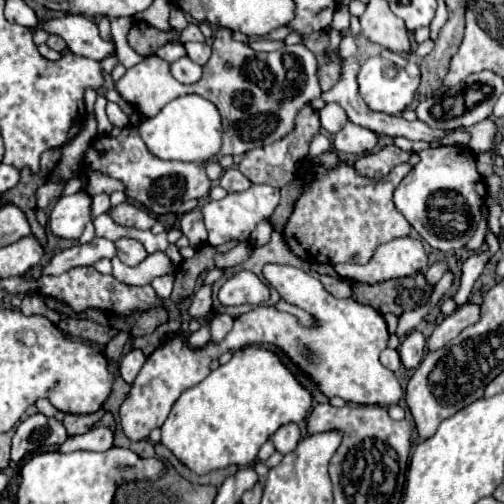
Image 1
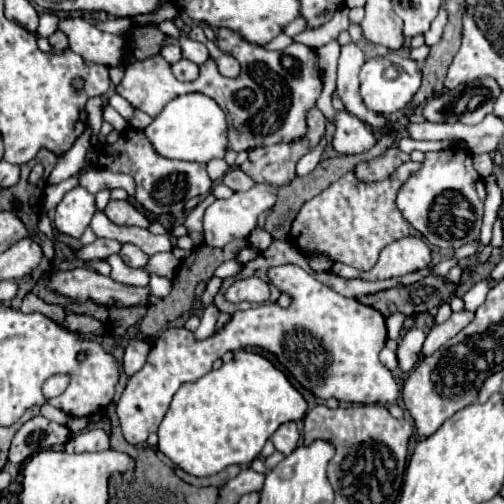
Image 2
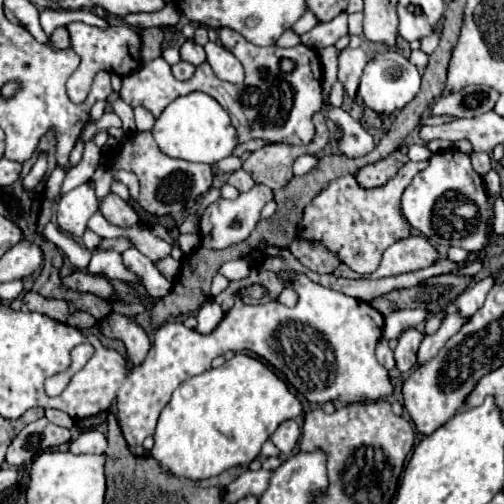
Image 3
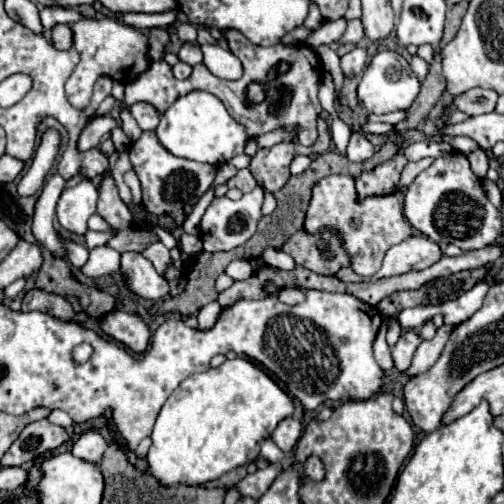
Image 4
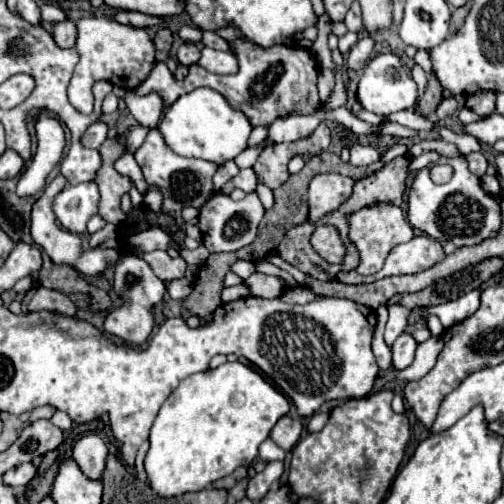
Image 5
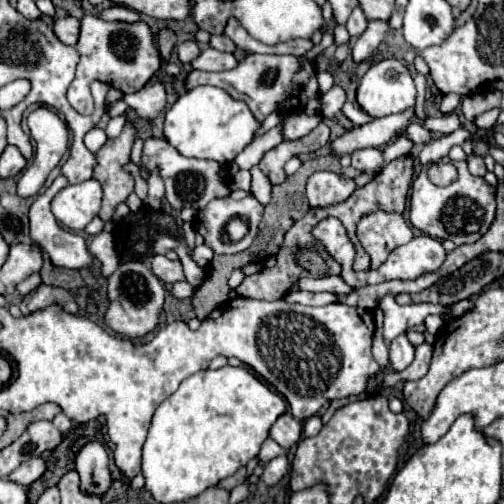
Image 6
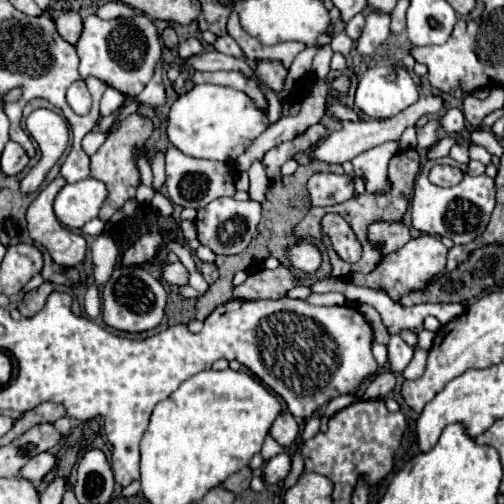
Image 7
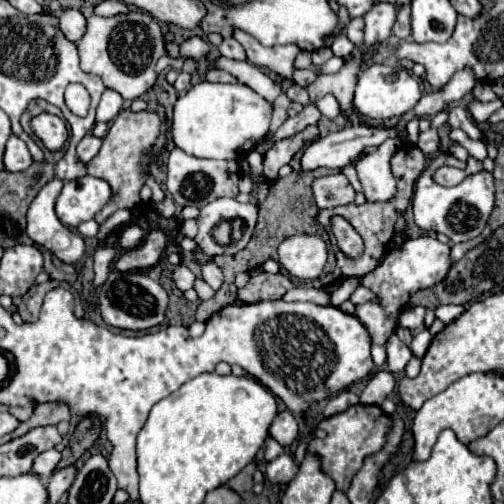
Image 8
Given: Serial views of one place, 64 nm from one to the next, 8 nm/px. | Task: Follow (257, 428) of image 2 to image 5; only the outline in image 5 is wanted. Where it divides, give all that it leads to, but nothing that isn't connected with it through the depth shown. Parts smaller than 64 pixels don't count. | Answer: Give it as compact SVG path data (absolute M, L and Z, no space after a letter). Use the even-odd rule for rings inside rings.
M238 360L188 376L162 404L150 430L150 450L144 458L150 486L160 496L178 496L202 490L238 466L252 464L258 446L288 412L288 398Z

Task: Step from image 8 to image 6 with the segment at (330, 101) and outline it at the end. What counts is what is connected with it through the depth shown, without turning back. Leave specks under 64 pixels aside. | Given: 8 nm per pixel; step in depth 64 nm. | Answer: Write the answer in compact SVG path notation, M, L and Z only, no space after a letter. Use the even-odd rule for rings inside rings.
M346 102L346 104L342 106L342 112L344 112L352 122L356 122L356 124L368 124L368 122L372 120L370 114L366 114L360 106L350 104L350 102Z

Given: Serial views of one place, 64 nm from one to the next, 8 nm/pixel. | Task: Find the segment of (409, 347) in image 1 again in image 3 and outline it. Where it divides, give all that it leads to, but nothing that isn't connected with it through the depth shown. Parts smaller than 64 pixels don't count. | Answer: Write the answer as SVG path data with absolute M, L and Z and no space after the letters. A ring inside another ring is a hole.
M408 328L400 334L398 338L398 346L394 350L394 358L396 358L396 368L400 372L408 372L416 366L418 358L418 348L420 348L420 342L424 340L424 334L416 328Z

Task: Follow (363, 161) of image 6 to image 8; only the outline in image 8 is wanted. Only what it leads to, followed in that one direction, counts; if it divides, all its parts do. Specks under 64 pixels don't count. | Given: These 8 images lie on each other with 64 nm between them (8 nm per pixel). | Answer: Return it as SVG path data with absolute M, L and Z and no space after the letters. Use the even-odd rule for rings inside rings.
M390 138L384 144L380 144L374 152L362 154L354 160L366 200L390 200L396 194L396 180L390 172L390 158L400 146L400 138Z

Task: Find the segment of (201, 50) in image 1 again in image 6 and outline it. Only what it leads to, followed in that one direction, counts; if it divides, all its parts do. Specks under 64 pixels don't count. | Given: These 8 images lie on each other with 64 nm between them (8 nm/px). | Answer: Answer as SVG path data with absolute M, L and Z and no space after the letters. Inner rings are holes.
M186 40L178 46L178 58L184 66L188 66L194 58L198 58L198 54L200 54L200 48L198 48L196 40Z

